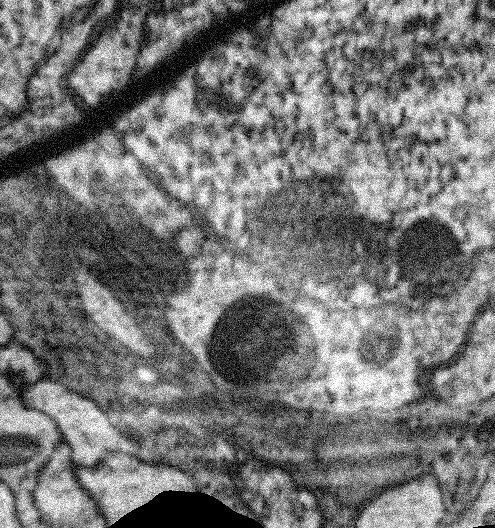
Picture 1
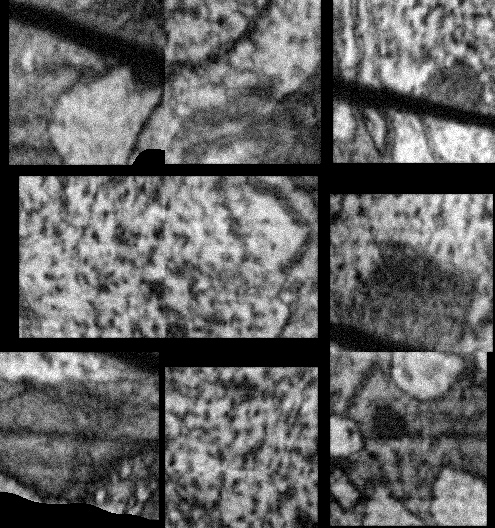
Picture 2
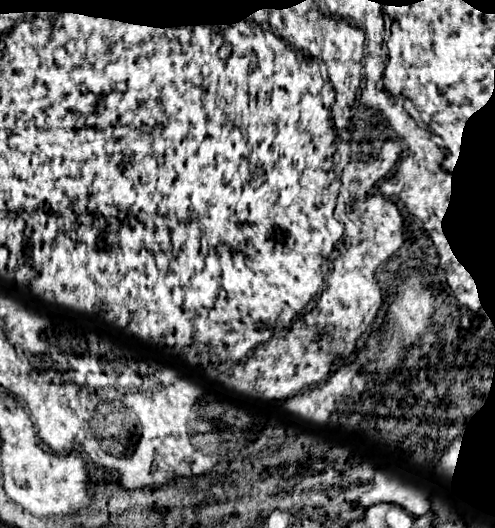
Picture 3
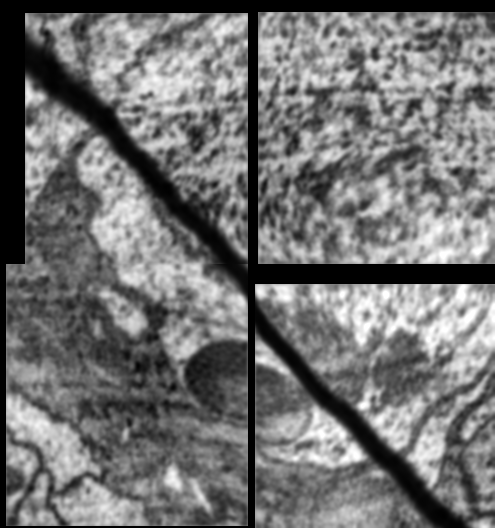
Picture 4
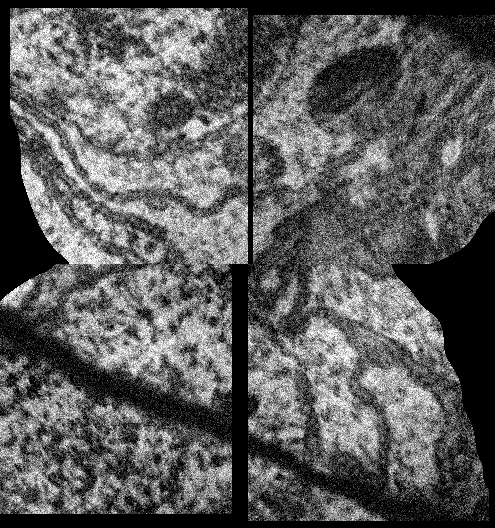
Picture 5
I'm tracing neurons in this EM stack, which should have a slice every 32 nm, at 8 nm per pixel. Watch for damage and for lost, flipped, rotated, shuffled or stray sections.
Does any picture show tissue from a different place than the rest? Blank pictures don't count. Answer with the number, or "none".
none

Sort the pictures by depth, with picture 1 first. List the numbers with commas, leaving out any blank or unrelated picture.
1, 2, 4, 3, 5

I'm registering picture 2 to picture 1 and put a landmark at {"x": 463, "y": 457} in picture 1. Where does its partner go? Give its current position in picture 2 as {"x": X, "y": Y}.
{"x": 415, "y": 448}

